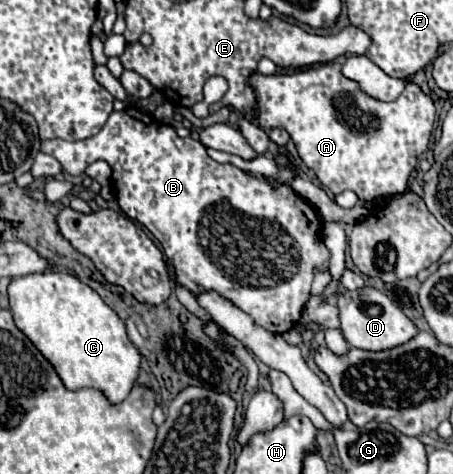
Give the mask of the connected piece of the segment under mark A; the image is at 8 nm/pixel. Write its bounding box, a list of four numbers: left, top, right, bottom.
[249,62,435,202]

